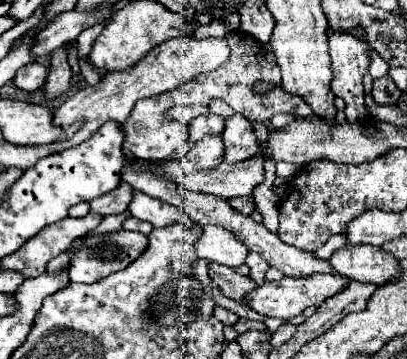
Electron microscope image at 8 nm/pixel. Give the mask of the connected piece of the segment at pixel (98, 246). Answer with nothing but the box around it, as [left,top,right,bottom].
[68,229,148,283]

